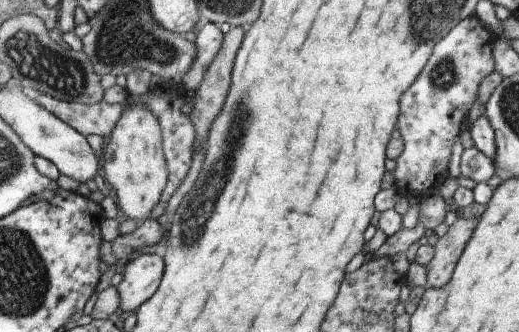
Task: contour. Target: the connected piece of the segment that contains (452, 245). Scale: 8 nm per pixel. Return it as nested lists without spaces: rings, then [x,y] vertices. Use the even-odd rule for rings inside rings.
[[[467,213],[463,218],[456,218],[448,226],[446,233],[437,237],[433,246],[432,259],[424,266],[427,275],[425,287],[437,288],[448,283],[454,265],[466,242],[470,239],[476,224],[477,218]]]

